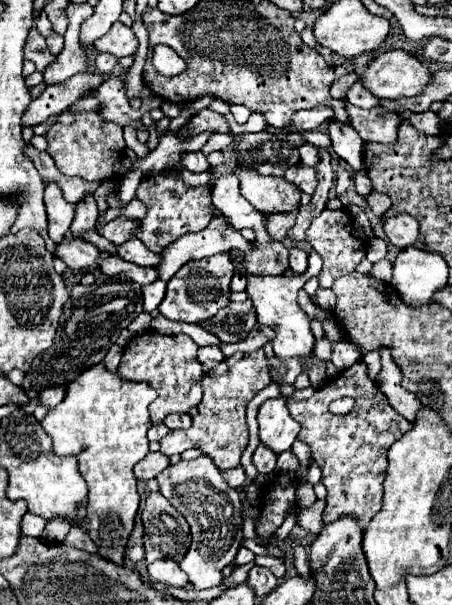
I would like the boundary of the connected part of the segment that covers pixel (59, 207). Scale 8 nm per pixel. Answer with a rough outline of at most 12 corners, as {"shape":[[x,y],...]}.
{"shape":[[57,184],[45,186],[49,238],[59,244],[75,218]]}

